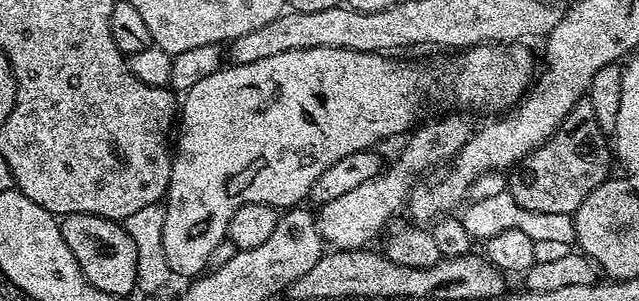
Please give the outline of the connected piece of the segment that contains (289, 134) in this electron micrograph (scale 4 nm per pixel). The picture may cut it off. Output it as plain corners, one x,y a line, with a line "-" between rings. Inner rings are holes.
521,43
516,44
477,44
474,48
459,51
446,65
442,72
438,68
422,69
413,68
410,64
405,64
402,60
389,60
389,55
381,52
361,52
360,50
338,49
338,48
312,48
288,50
287,53
275,54
270,58
262,58
258,62
248,62
247,64
233,64
223,66
216,70
216,74
208,74
196,86
189,88
180,100
180,119
176,124
176,143
172,148
172,159
170,161
170,185
164,197
164,258
168,258
168,266
175,277
186,276
185,278
197,278
207,271
206,263
210,260
210,255
221,246
222,240
227,239
226,231
228,222
232,222
232,214
240,210
240,206
248,206
248,202
260,202
279,210
290,210
301,200
305,201
310,195
312,182
328,170
334,162
340,162
340,158
348,158
348,154
371,151
381,140
386,140
389,136
398,136
401,132
409,133
411,129
419,123
418,115
422,112
422,104
418,100
410,100
410,88
417,84
423,84
430,88
434,80
459,104
462,108
491,108
494,114
509,110
519,103
528,92
528,85
535,75
536,68
530,65
529,47

